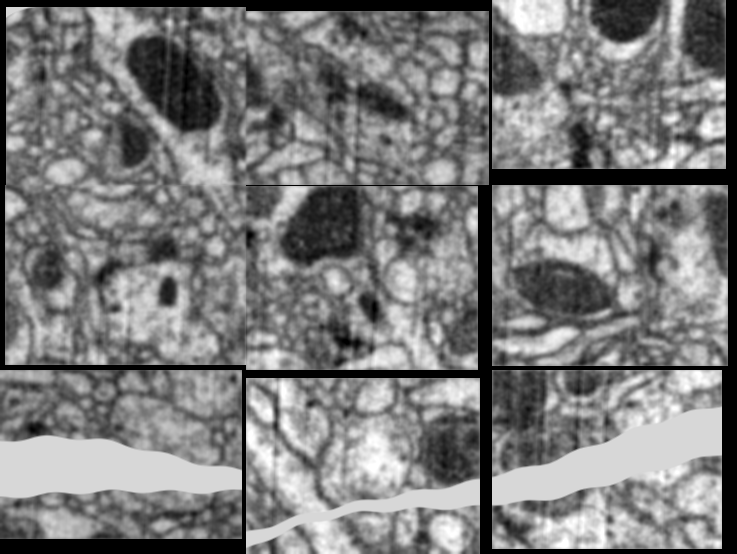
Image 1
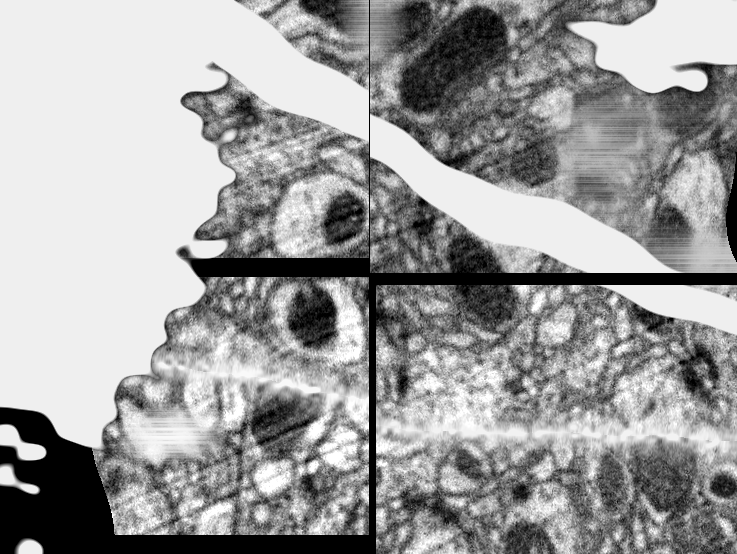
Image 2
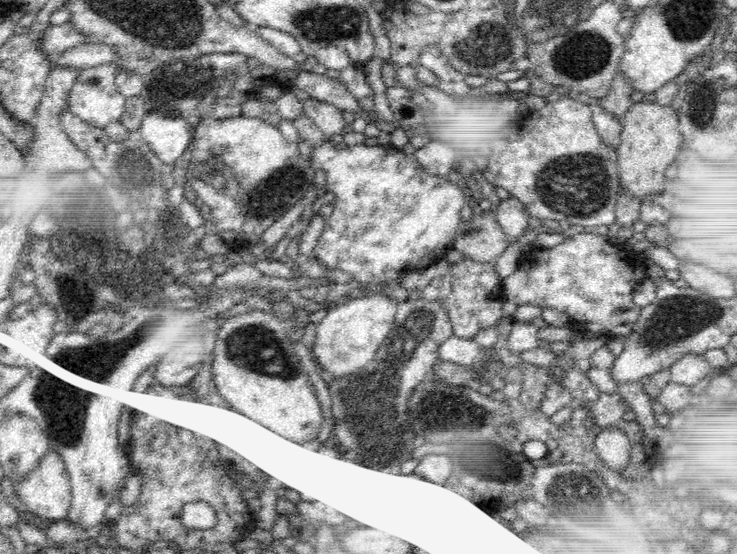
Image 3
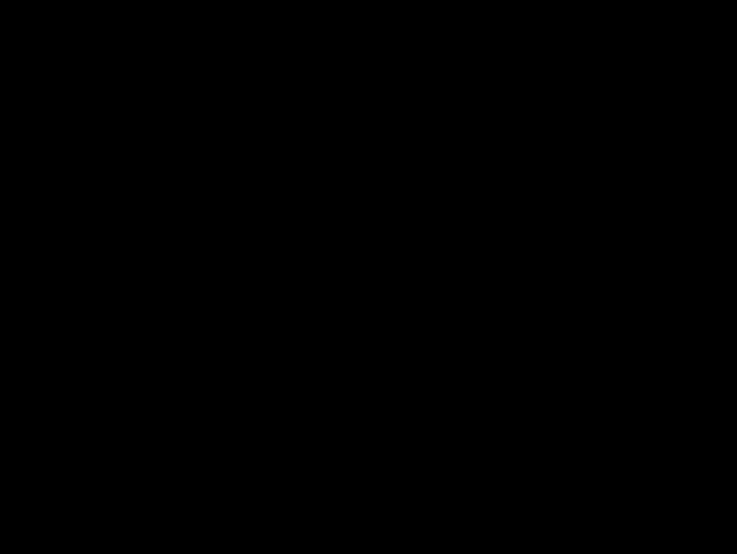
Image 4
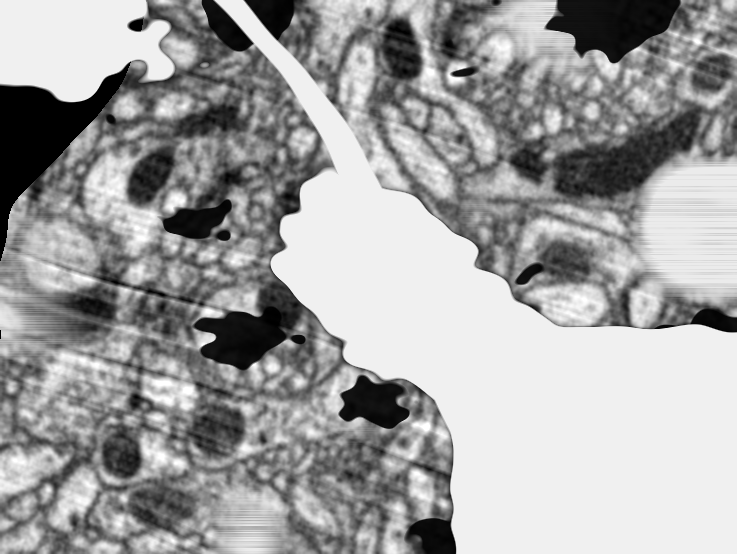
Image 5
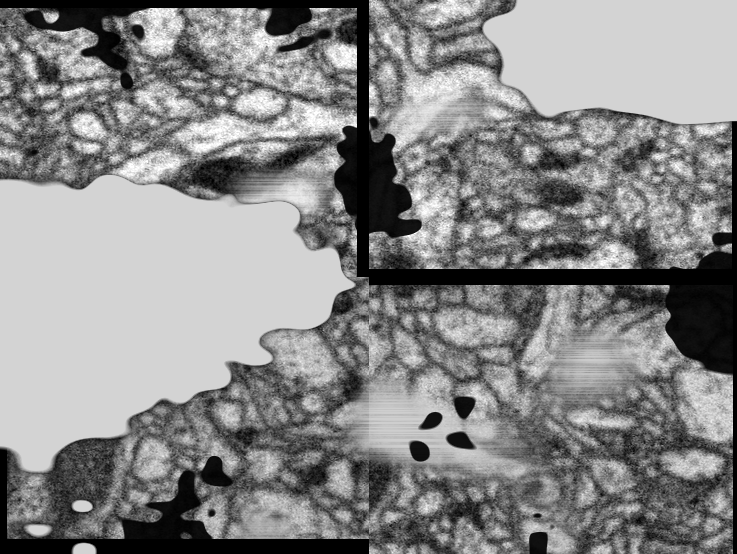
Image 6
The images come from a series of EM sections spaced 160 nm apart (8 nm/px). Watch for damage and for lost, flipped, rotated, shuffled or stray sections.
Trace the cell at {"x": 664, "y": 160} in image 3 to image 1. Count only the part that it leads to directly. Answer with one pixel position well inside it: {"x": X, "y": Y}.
{"x": 716, "y": 495}

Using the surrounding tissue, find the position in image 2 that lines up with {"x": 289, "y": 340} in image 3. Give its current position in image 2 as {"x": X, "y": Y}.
{"x": 345, "y": 252}

